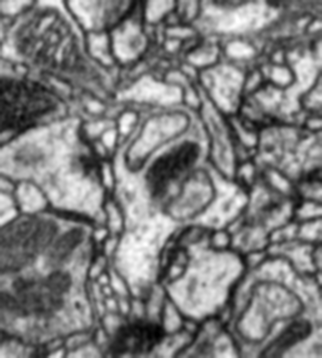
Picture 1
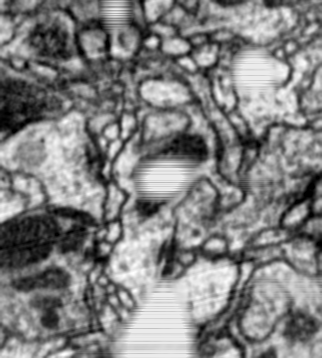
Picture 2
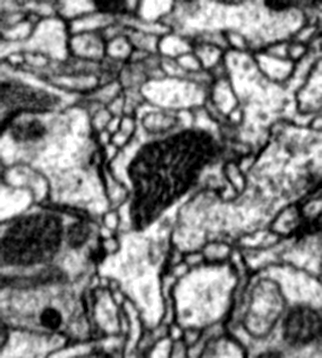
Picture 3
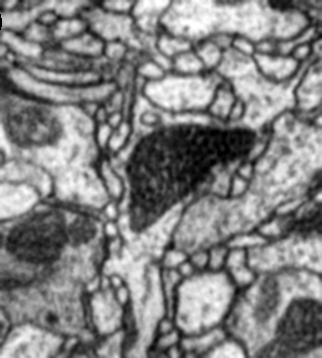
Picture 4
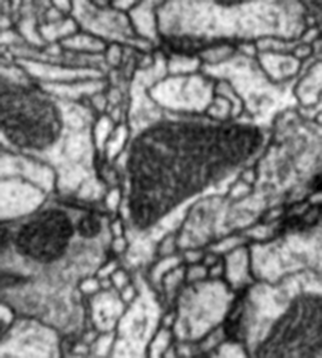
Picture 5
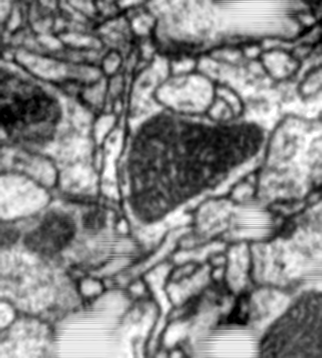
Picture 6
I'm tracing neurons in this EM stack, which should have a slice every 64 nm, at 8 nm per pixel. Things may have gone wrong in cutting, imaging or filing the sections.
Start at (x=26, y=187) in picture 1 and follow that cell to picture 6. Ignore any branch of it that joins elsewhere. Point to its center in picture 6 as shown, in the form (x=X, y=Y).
(x=8, y=159)

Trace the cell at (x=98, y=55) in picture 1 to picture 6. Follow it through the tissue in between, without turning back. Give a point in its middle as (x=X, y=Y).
(x=74, y=40)

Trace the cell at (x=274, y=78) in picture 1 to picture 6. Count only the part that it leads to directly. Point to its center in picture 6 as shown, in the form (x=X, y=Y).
(x=280, y=65)

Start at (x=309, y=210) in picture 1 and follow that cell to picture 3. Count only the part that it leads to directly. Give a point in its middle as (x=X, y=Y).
(x=286, y=223)

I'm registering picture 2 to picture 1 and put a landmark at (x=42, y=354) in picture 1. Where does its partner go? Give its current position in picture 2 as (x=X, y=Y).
(x=42, y=354)

